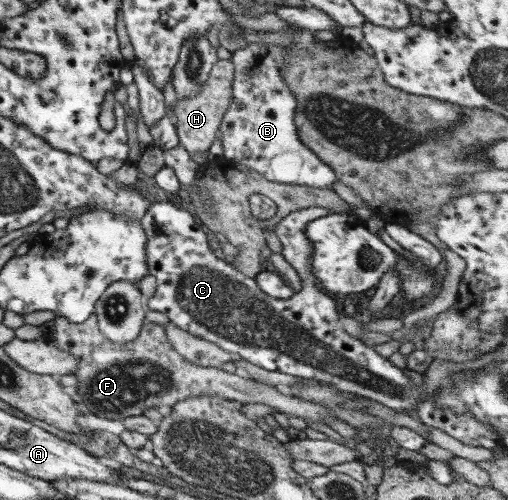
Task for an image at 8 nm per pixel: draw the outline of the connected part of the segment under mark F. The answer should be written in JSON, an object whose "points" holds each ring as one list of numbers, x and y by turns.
{"points":[[93,312,89,318,87,318,83,323,75,324,75,323,69,323,68,319,65,318,55,318,55,327,52,331,52,333,43,333,43,337,50,338,50,341,52,341,59,349,62,349,63,351,66,351,67,353,70,353,71,355,74,355,76,359,78,359,77,369,75,374,75,377,77,378,77,393,80,397,80,407,88,412,93,413,93,415,97,415,97,417,100,417,99,419,103,420,109,420,109,421,122,421,122,419,125,419,126,417,133,417,135,415,142,415,142,413,146,409,151,409,151,407,161,407,161,405,167,405,167,407,173,407,177,402,183,401,184,399,187,399,188,397,195,396,195,395,218,395,219,397,222,397,223,399,231,399,233,401,240,402,242,405,253,405,253,404,263,404,268,405,269,407,273,407,278,414,284,413,286,415,295,415,295,417,301,417,301,419,304,419,305,421,314,421,314,423,323,423,325,425,325,419,323,419,323,415,327,415,327,417,336,417,331,410,328,410,325,406,322,406,321,404,316,404,315,402,309,402,305,401,303,399,299,399,297,397,293,397,289,394,283,394,280,392,279,389,268,386,266,384,263,384,261,382,257,382,256,380,252,380,250,377,245,376,241,372,237,373,229,373,225,372,224,370,221,370,221,368,217,367,203,367,197,363,193,363,192,361,189,361,188,359,185,359,167,340,167,334,165,334,165,329,161,325,157,325,155,323,146,322,145,325,141,329,141,333,139,333,139,337,135,339,135,341,131,340,127,343,115,343,112,342,107,336,103,335,103,332,99,330,98,327,98,319,96,316,96,313]]}

